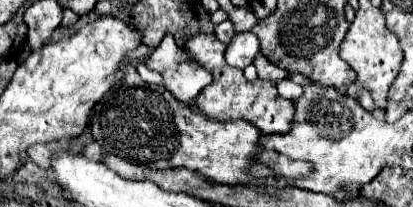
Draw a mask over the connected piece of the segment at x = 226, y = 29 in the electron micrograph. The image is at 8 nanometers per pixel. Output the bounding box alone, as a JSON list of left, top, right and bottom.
[215,20,235,44]

